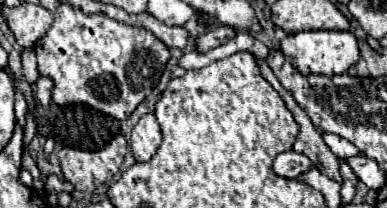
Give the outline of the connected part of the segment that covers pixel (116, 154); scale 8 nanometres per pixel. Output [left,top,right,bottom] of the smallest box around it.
[58,134,126,192]

